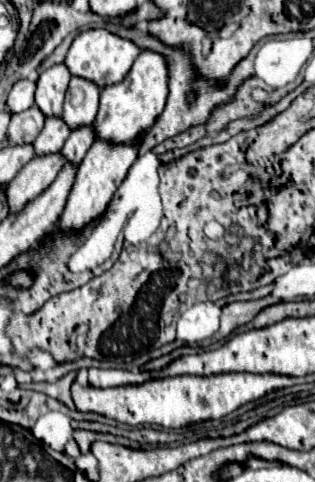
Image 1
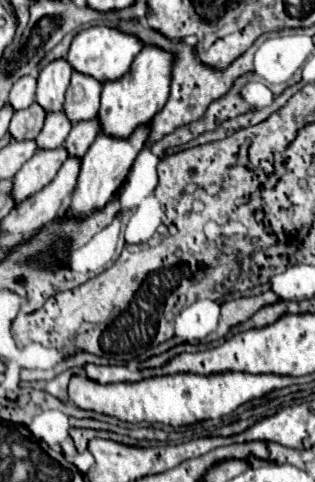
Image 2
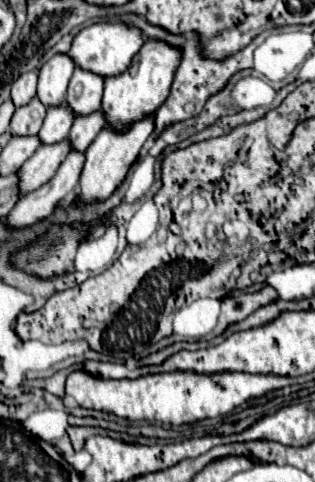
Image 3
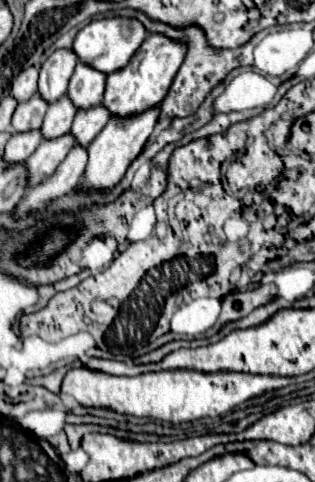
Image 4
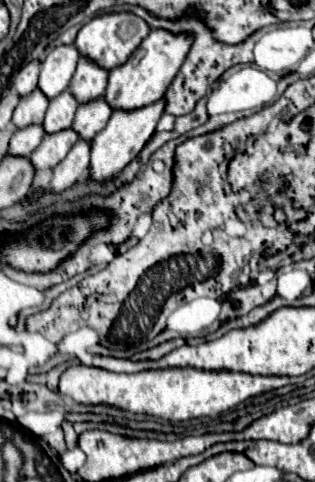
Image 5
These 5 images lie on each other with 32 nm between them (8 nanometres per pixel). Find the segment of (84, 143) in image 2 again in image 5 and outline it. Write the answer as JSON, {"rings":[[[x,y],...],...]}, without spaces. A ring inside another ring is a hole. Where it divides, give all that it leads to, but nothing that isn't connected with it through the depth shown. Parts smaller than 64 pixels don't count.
{"rings":[[[96,100],[96,104],[88,104],[88,108],[78,108],[72,130],[78,134],[80,140],[90,142],[108,122],[112,108],[104,104],[104,100]]]}

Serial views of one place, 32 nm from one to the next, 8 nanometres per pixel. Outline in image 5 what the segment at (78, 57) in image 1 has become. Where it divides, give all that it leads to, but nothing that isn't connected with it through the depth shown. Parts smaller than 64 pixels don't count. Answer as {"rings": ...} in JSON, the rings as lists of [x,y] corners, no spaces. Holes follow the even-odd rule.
{"rings":[[[106,14],[106,16],[94,18],[86,26],[82,26],[74,40],[74,46],[80,56],[92,60],[100,68],[114,70],[114,68],[126,64],[130,54],[140,46],[140,42],[148,36],[148,32],[150,32],[150,28],[146,26],[146,22],[134,14]]]}

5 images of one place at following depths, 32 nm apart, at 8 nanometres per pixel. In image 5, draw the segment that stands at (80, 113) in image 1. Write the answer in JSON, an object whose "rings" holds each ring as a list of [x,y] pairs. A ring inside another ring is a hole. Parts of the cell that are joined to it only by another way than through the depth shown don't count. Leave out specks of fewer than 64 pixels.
{"rings":[[[78,60],[78,68],[70,80],[70,92],[78,104],[88,104],[104,96],[108,84],[108,72],[88,64],[88,60]]]}

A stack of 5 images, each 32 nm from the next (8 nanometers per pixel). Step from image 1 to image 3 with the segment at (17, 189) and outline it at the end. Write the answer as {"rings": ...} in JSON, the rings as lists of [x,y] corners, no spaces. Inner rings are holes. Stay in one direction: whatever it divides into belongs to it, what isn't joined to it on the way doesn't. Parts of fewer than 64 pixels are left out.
{"rings":[[[68,140],[60,144],[52,144],[52,148],[44,148],[44,144],[34,152],[32,158],[24,162],[18,176],[18,196],[26,196],[28,192],[38,190],[44,186],[58,170],[58,166],[68,156]]]}

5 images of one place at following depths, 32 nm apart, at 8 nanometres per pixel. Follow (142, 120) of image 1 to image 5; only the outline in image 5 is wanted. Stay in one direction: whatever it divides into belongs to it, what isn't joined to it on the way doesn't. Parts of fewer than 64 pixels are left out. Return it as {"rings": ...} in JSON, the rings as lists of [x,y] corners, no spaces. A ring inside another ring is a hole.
{"rings":[[[152,30],[142,40],[140,48],[136,48],[136,52],[128,58],[128,64],[124,64],[124,68],[114,68],[110,72],[106,94],[104,94],[108,106],[112,110],[130,112],[164,98],[176,72],[180,70],[180,64],[184,62],[184,56],[188,54],[188,44],[192,44],[192,36],[186,34],[174,36],[166,30]]]}

